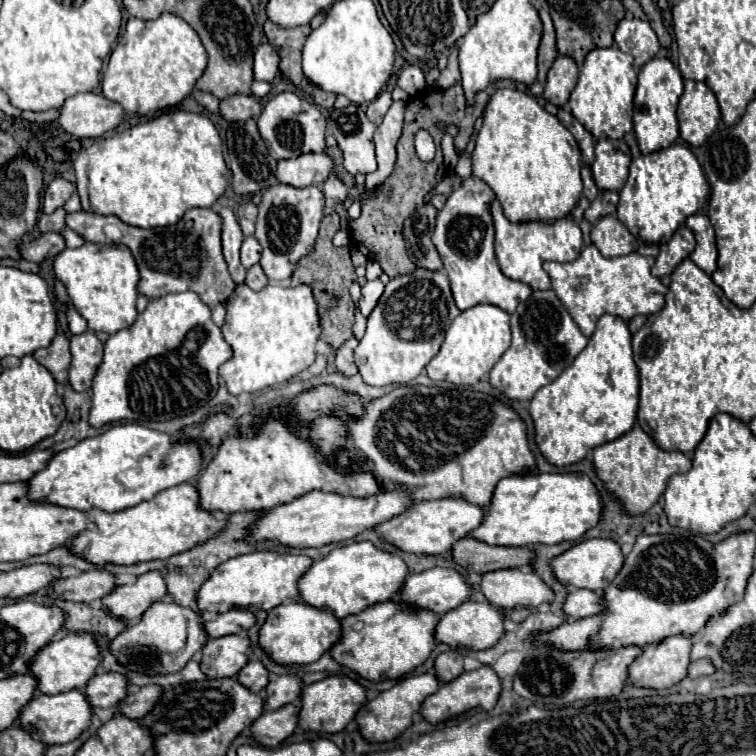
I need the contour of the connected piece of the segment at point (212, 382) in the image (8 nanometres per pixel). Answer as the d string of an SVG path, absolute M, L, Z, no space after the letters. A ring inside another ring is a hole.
M196 292L166 294L148 302L146 310L138 314L138 320L106 340L104 360L94 376L92 384L92 408L90 426L102 428L104 424L118 420L150 422L172 420L202 408L218 392L218 368L232 358L232 348L222 338L220 328L212 322L210 308L200 300Z

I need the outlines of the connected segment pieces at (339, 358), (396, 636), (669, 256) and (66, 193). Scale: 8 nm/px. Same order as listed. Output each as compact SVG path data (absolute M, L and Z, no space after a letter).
M350 338L336 350L336 368L338 368L338 372L342 372L346 376L354 376L358 372L356 364L354 364L354 348L356 346L358 346L358 340Z
M394 600L380 602L360 614L342 618L342 640L330 650L330 654L338 664L348 666L366 680L396 680L418 668L430 656L436 644L434 628L438 620L440 618L434 612L424 608L414 608Z
M682 224L668 242L660 244L660 254L656 258L656 264L652 268L652 274L658 276L658 278L672 274L672 270L686 256L690 256L690 252L694 250L694 246L696 246L696 240L694 240L692 230L686 224Z
M60 176L54 178L44 192L44 204L42 204L44 214L52 214L56 208L64 206L64 202L72 196L72 192L74 192L74 186L68 180Z

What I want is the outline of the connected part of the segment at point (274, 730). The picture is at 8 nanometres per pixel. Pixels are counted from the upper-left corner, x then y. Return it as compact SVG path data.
M286 704L284 708L264 712L252 726L252 736L268 748L276 748L282 744L298 726L298 714L300 706Z

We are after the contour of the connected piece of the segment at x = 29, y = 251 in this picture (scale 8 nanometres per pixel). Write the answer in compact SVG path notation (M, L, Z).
M50 232L50 234L40 234L36 240L22 242L20 244L20 256L24 260L40 264L40 262L44 262L48 258L54 258L64 248L66 248L64 238L60 234L56 234L56 232Z

